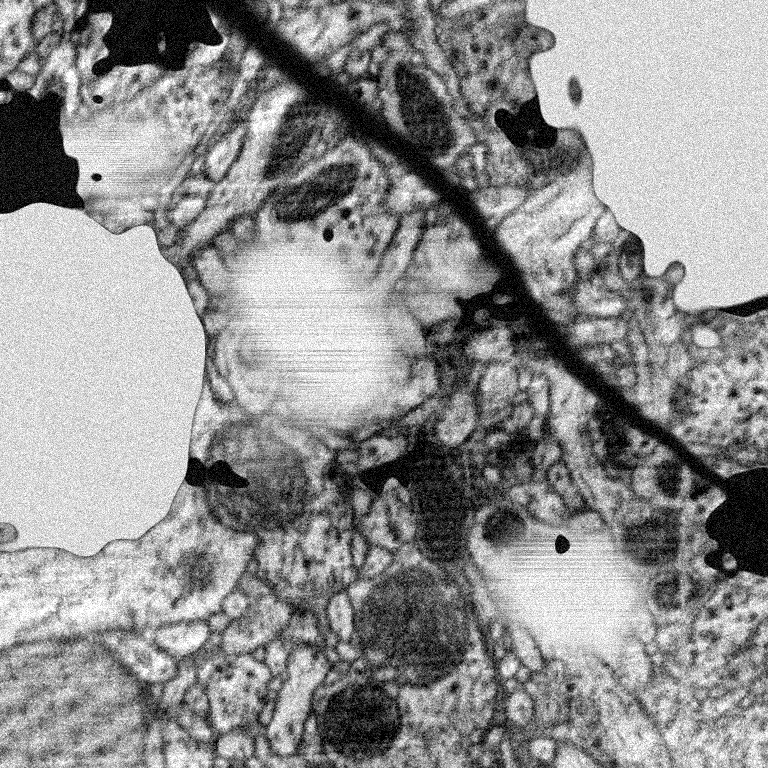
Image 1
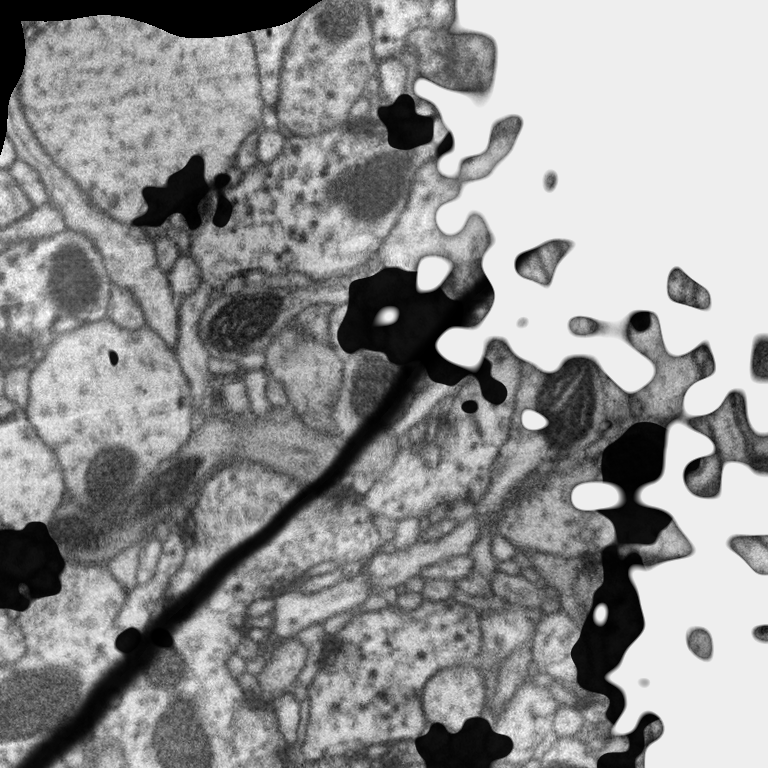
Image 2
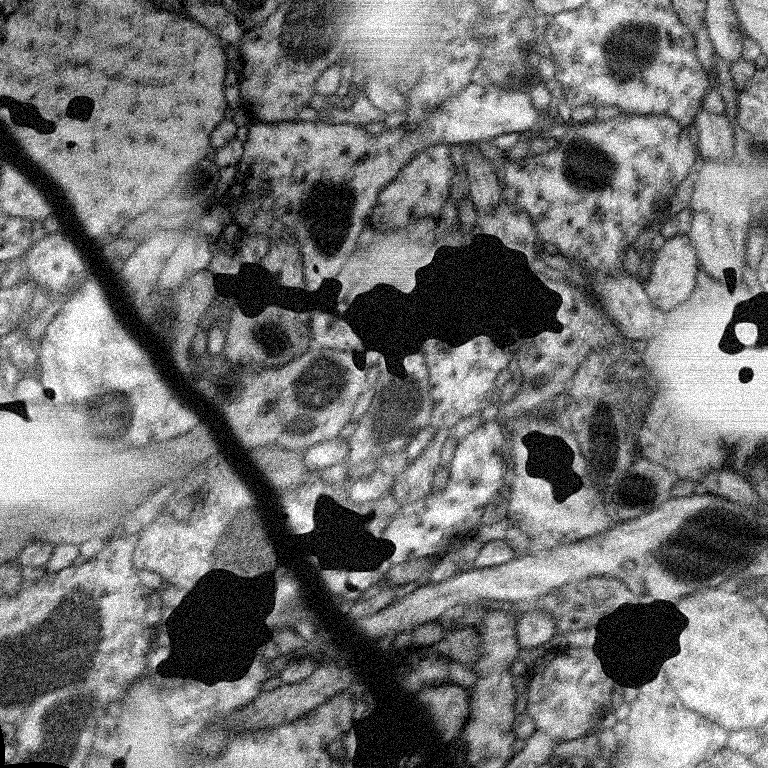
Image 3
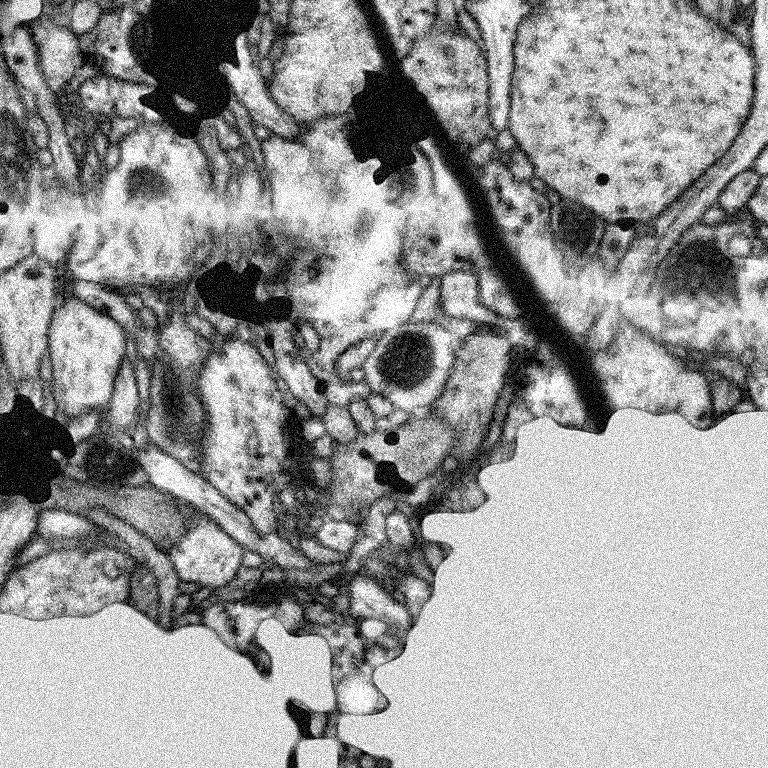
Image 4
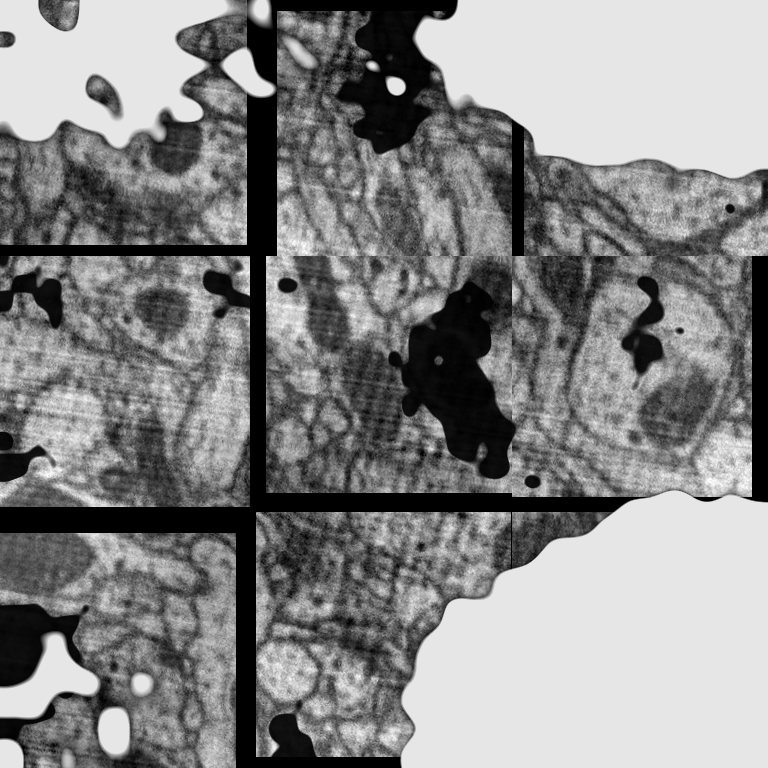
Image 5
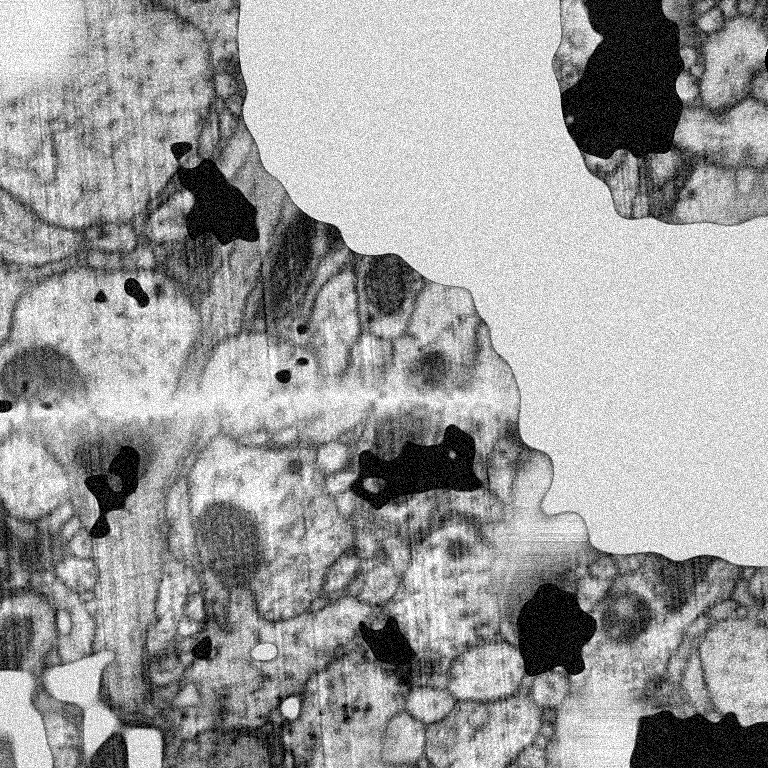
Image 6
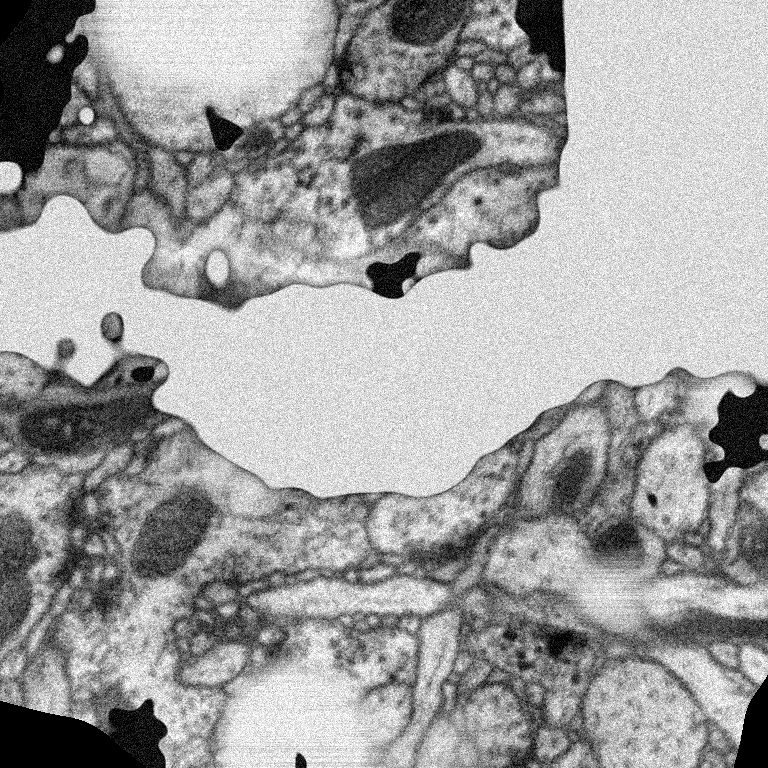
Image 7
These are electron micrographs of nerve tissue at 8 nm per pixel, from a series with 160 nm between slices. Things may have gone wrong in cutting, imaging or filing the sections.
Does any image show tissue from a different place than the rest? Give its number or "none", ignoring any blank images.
1

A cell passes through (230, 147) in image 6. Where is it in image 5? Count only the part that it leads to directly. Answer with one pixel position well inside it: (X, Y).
(564, 231)

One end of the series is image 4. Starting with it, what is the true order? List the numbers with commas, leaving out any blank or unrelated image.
4, 2, 7, 3, 5, 6

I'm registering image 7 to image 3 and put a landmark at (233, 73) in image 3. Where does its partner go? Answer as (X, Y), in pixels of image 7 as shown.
(339, 36)

